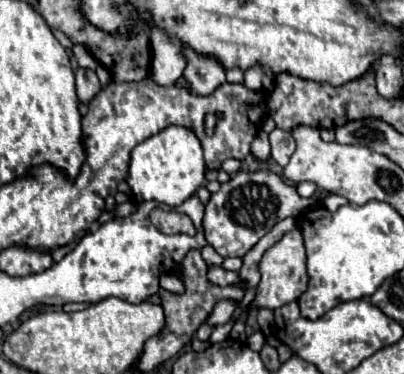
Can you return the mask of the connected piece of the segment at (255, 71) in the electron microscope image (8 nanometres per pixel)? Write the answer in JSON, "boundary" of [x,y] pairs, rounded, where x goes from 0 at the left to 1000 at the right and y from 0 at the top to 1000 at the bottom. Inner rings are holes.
{"boundary":[[[624,176],[604,193],[604,230],[614,230],[614,241],[644,241],[649,246],[649,198],[653,187],[644,176]]]}

